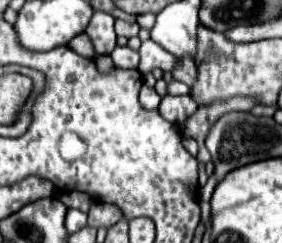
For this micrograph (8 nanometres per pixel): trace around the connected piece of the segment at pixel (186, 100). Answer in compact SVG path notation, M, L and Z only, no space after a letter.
M165 96L159 104L159 112L165 120L183 126L189 116L193 116L197 110L197 104L193 104L191 96Z

